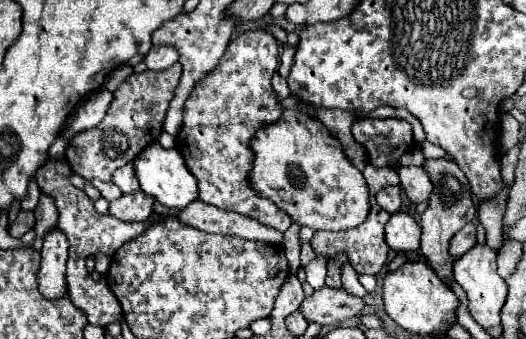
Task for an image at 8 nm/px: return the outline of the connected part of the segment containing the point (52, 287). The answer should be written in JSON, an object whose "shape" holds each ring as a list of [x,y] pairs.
{"shape":[[[59,226],[51,228],[43,238],[41,270],[39,270],[39,290],[49,300],[61,298],[67,292],[67,282],[65,282],[67,250],[69,242],[59,230]]]}

